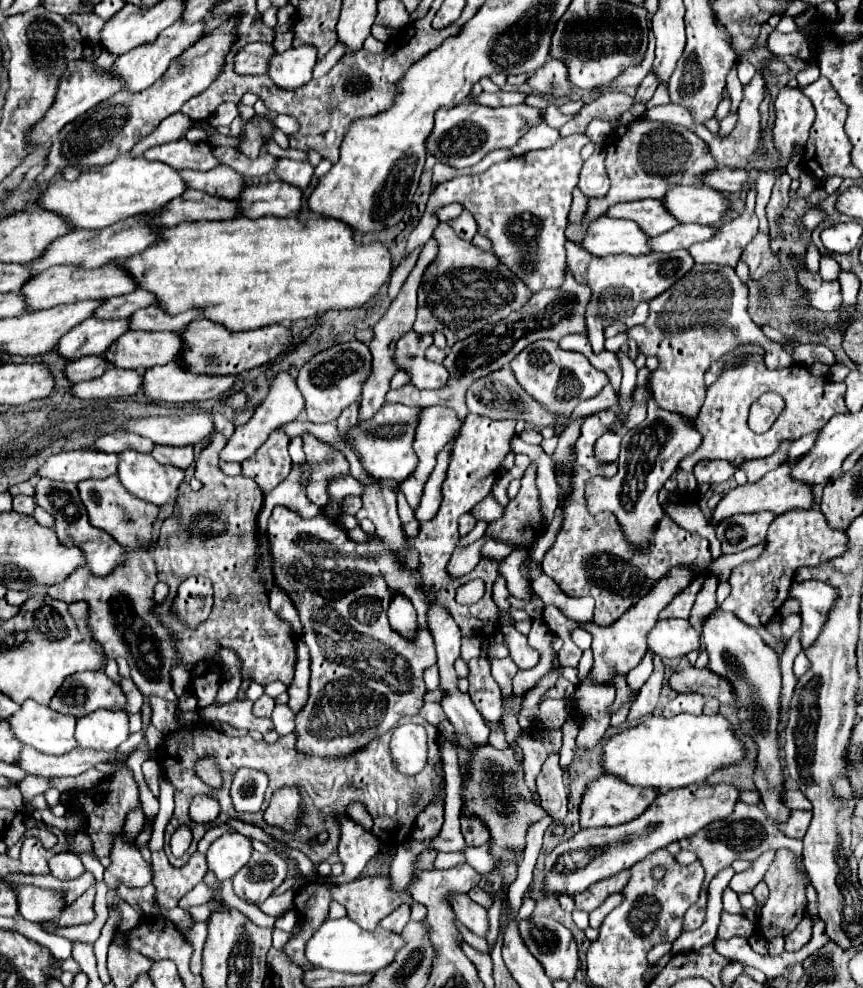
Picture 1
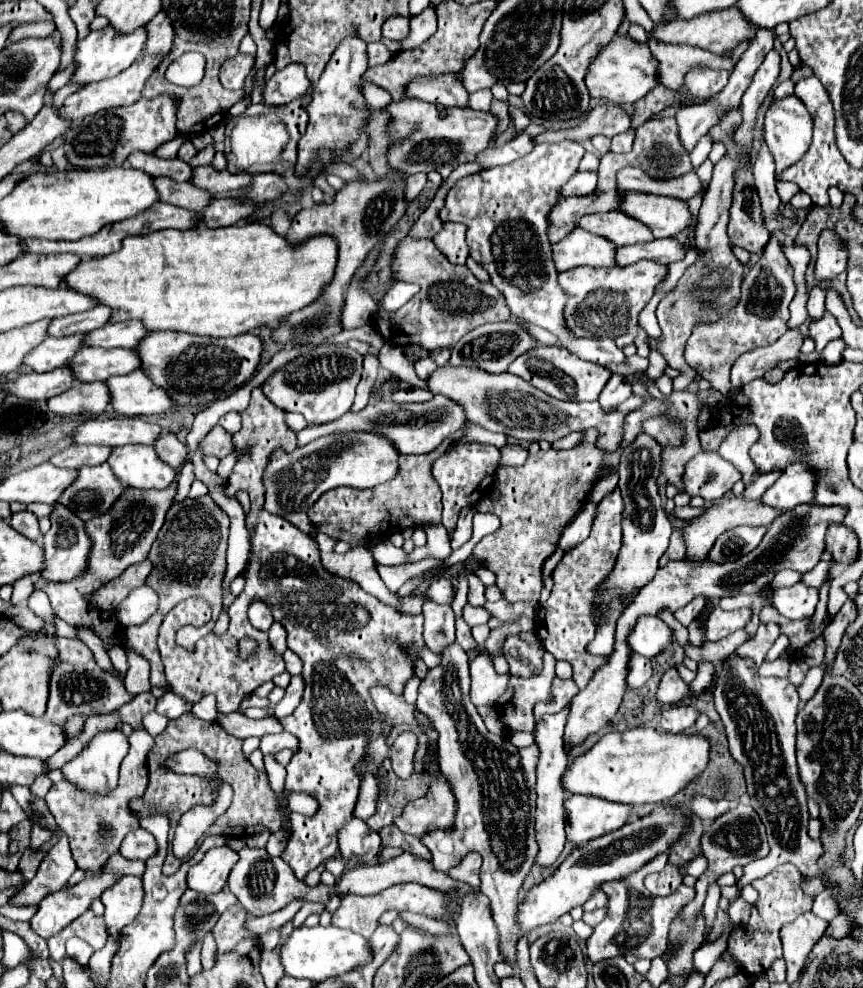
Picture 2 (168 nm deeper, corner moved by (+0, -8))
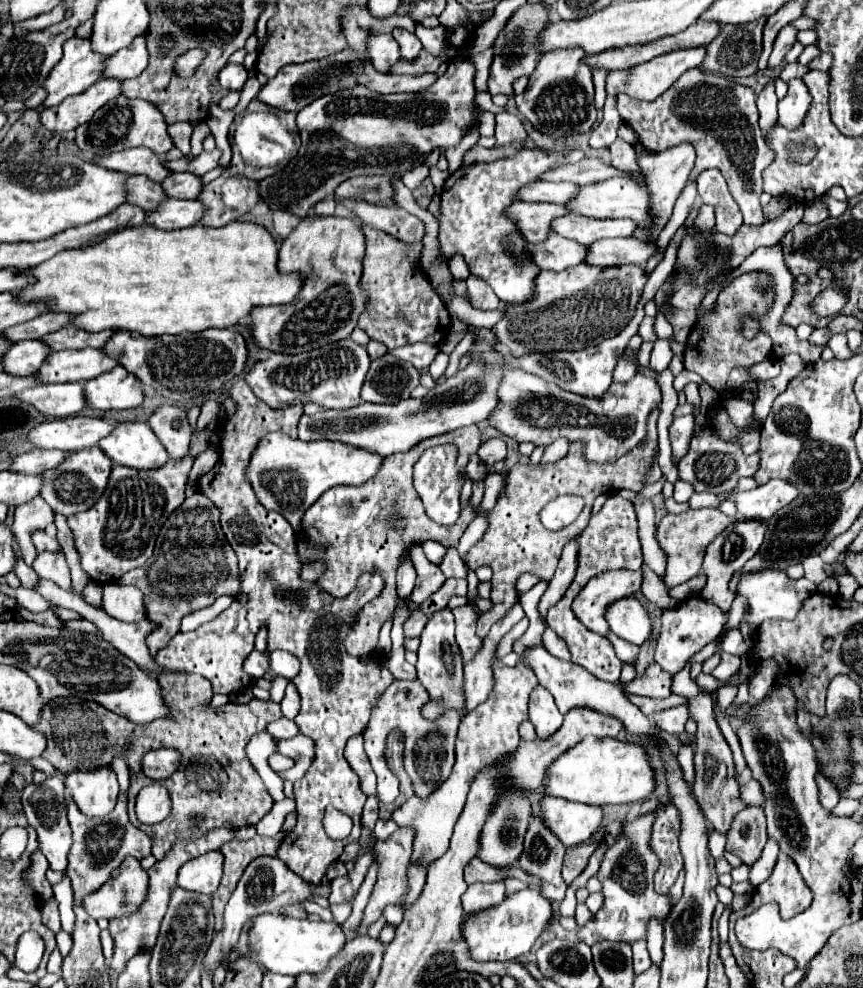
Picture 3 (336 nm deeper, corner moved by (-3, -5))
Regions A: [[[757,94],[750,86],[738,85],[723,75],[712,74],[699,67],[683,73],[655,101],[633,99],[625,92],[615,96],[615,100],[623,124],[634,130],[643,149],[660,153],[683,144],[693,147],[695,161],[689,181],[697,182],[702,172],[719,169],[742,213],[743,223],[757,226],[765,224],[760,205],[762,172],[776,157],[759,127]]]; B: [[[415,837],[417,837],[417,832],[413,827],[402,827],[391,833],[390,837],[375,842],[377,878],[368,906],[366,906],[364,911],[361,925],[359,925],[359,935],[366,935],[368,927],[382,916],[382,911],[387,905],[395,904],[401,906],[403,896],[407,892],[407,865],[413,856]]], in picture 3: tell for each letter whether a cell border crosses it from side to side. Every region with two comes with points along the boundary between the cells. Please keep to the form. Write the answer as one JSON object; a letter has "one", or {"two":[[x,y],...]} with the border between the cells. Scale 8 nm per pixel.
{"A":"one","B":"one"}

